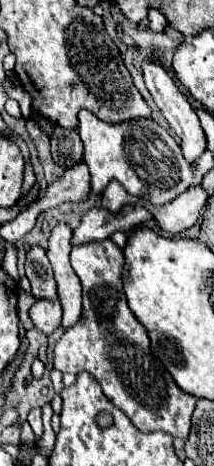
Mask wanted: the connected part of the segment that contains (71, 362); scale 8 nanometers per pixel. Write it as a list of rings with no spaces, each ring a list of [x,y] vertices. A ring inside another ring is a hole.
[[[112,239],[84,243],[72,247],[70,261],[82,283],[82,317],[74,327],[66,329],[56,343],[54,369],[76,375],[88,371],[98,379],[104,395],[122,409],[140,431],[166,431],[172,437],[186,439],[196,399],[184,395],[172,375],[168,375],[164,365],[152,355],[146,327],[140,325],[126,303],[122,289],[122,249]]]

